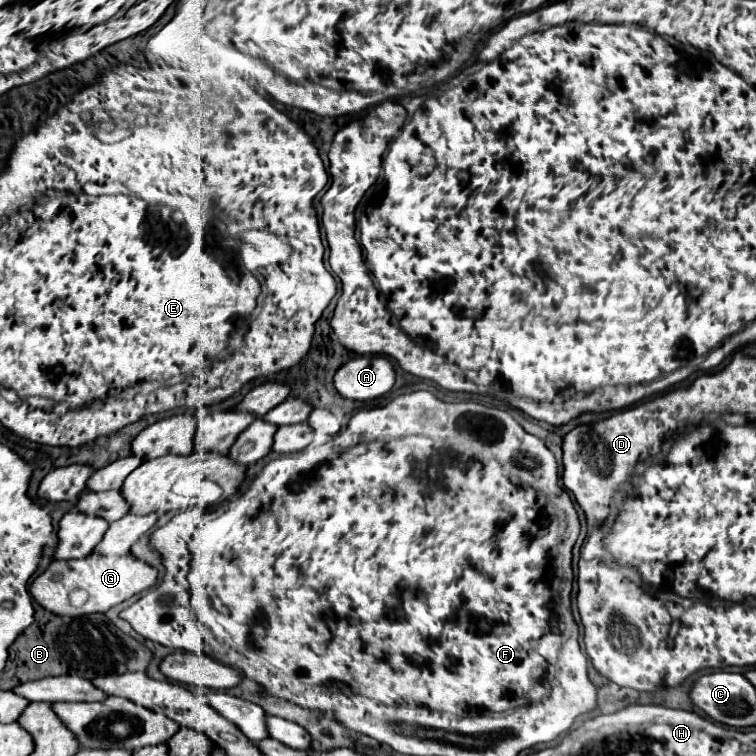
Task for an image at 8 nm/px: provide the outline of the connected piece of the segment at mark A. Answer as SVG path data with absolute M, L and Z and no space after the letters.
M361 355L335 373L335 389L341 397L351 401L369 401L385 395L395 383L395 371L389 359L375 355Z

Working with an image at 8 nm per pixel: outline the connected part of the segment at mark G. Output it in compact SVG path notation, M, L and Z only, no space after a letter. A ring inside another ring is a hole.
M91 553L85 559L73 559L73 561L53 561L45 573L33 579L31 583L31 595L33 599L47 609L53 615L59 617L79 617L79 615L91 615L91 613L105 613L111 607L123 603L125 599L143 593L151 589L157 581L157 571L149 567L143 561L133 559L131 555L125 557L99 557L97 553ZM73 589L85 589L89 593L89 599L83 607L73 607L69 601L69 593Z

